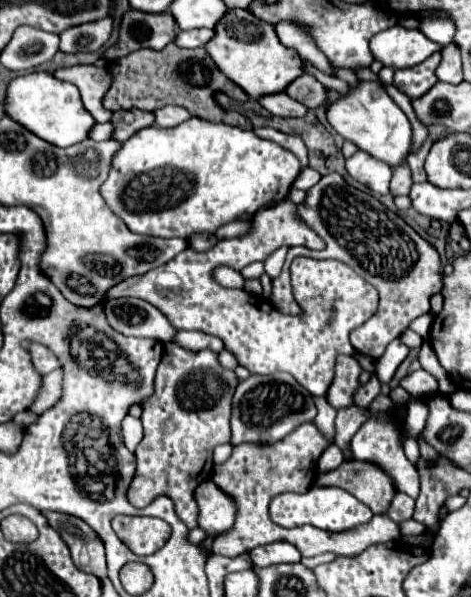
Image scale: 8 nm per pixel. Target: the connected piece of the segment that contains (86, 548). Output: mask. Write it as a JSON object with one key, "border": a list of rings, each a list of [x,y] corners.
{"border":[[[44,512],[48,524],[62,536],[62,540],[70,548],[72,562],[78,570],[94,574],[102,580],[106,576],[106,556],[104,556],[104,544],[100,536],[80,518],[62,514],[62,512]]]}

